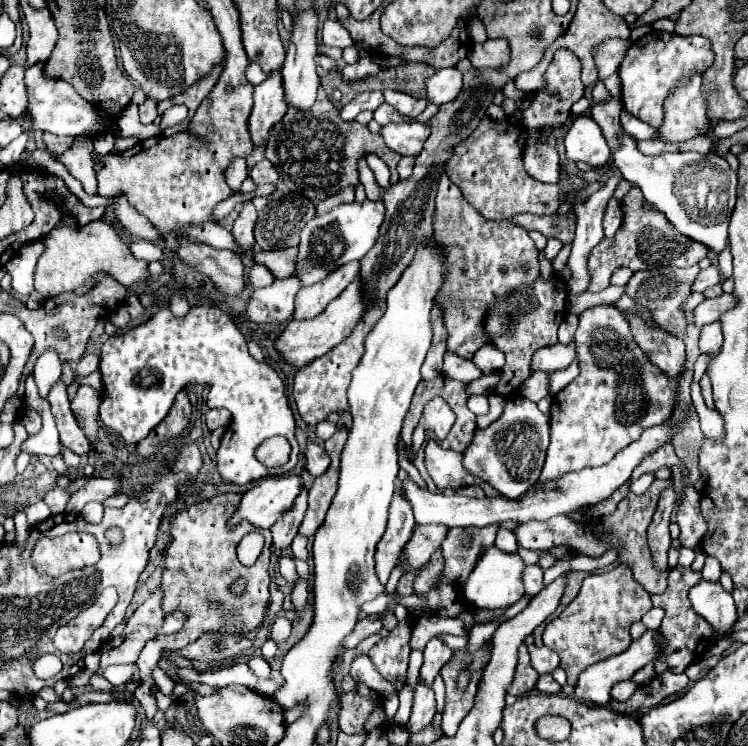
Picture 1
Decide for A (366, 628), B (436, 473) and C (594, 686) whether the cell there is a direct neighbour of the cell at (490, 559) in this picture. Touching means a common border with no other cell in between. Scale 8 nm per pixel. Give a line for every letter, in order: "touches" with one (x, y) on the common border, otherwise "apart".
A: apart
B: apart
C: apart

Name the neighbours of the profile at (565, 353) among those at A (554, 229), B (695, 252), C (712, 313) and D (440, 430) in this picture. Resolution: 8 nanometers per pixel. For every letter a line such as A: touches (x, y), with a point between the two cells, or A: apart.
A: apart
B: apart
C: apart
D: apart

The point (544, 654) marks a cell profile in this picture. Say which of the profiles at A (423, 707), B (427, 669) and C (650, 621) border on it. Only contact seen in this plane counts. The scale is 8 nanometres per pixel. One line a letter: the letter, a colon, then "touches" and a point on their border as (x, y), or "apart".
A: apart
B: apart
C: apart

